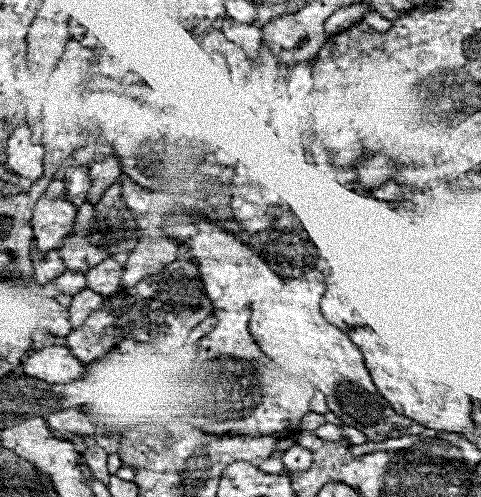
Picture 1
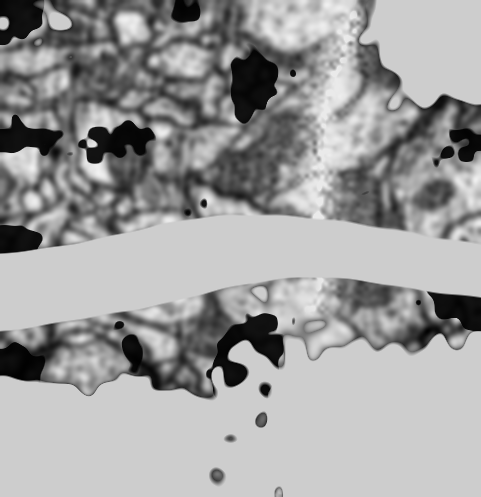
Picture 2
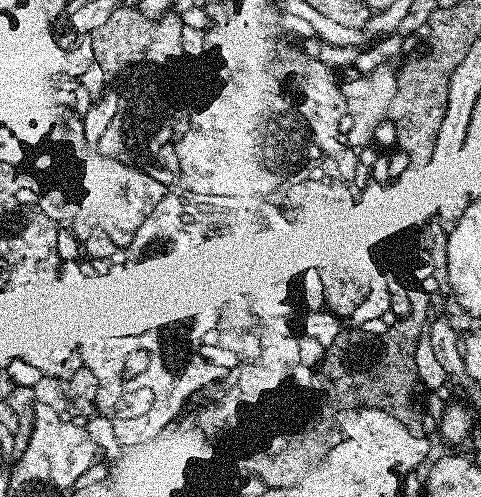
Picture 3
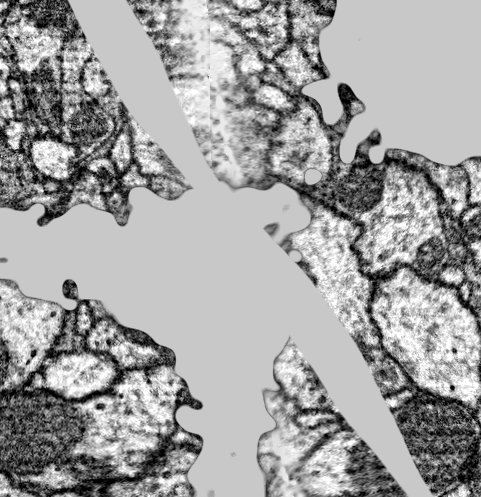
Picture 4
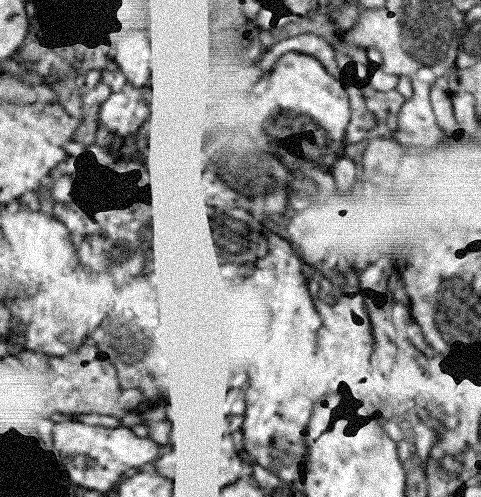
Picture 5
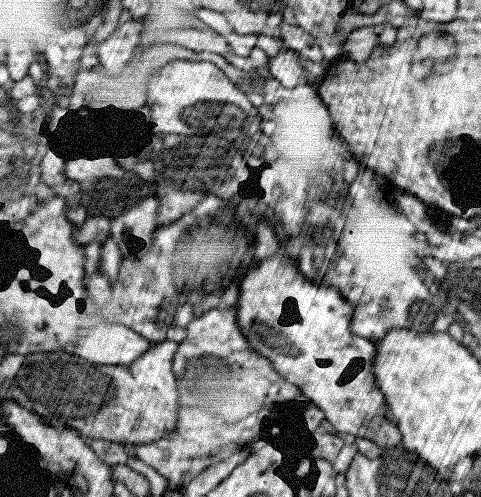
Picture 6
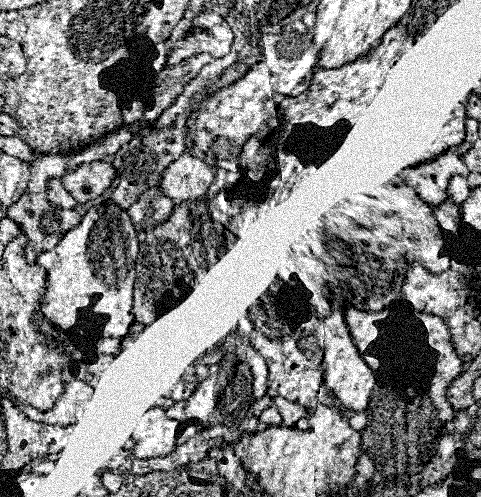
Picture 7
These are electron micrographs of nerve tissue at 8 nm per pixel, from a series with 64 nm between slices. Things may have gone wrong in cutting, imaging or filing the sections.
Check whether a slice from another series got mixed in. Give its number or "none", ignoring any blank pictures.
3

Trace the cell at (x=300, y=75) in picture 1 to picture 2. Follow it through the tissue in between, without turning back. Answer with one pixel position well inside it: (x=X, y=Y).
(x=81, y=337)

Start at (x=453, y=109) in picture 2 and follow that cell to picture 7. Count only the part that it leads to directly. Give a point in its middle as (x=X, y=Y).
(x=451, y=296)

